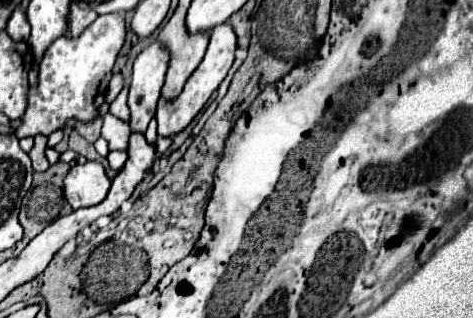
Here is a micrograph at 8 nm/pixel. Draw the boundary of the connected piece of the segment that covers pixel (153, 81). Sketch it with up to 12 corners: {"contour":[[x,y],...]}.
{"contour":[[159,41],[139,53],[129,89],[131,131],[155,117],[169,53]]}

